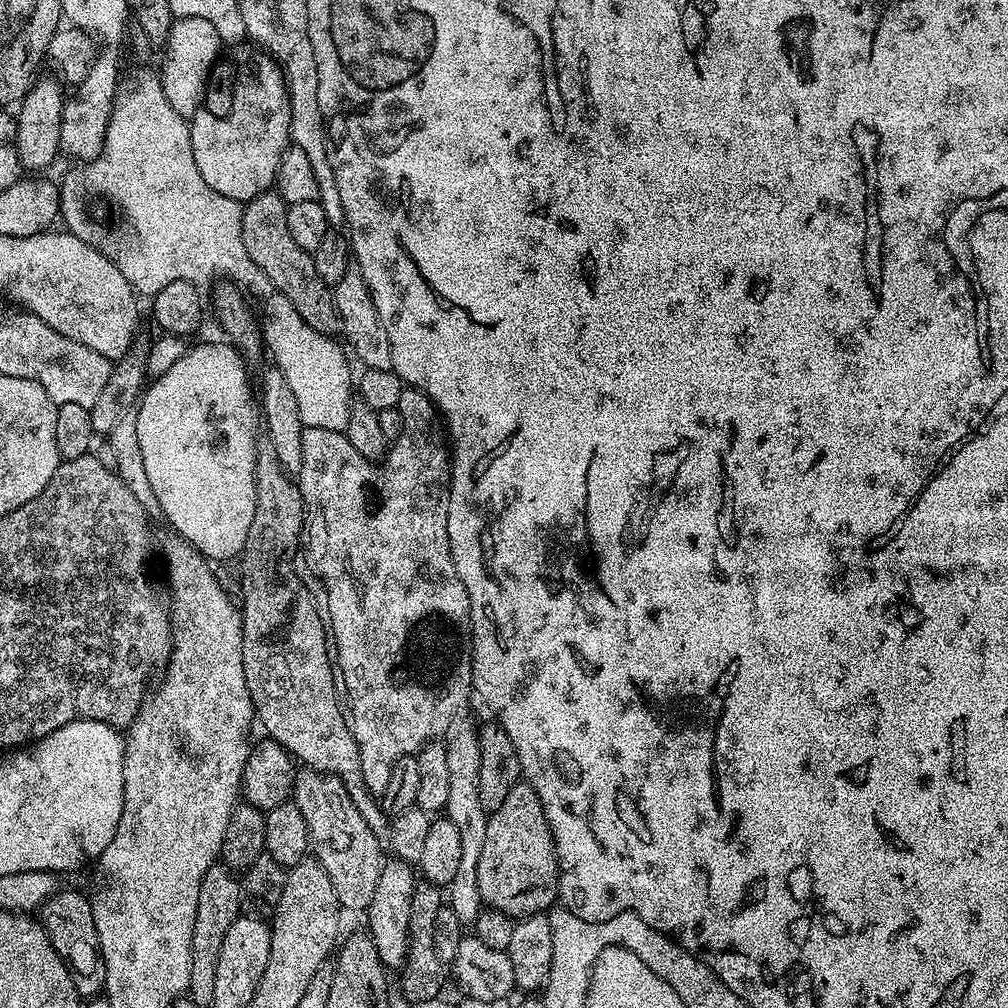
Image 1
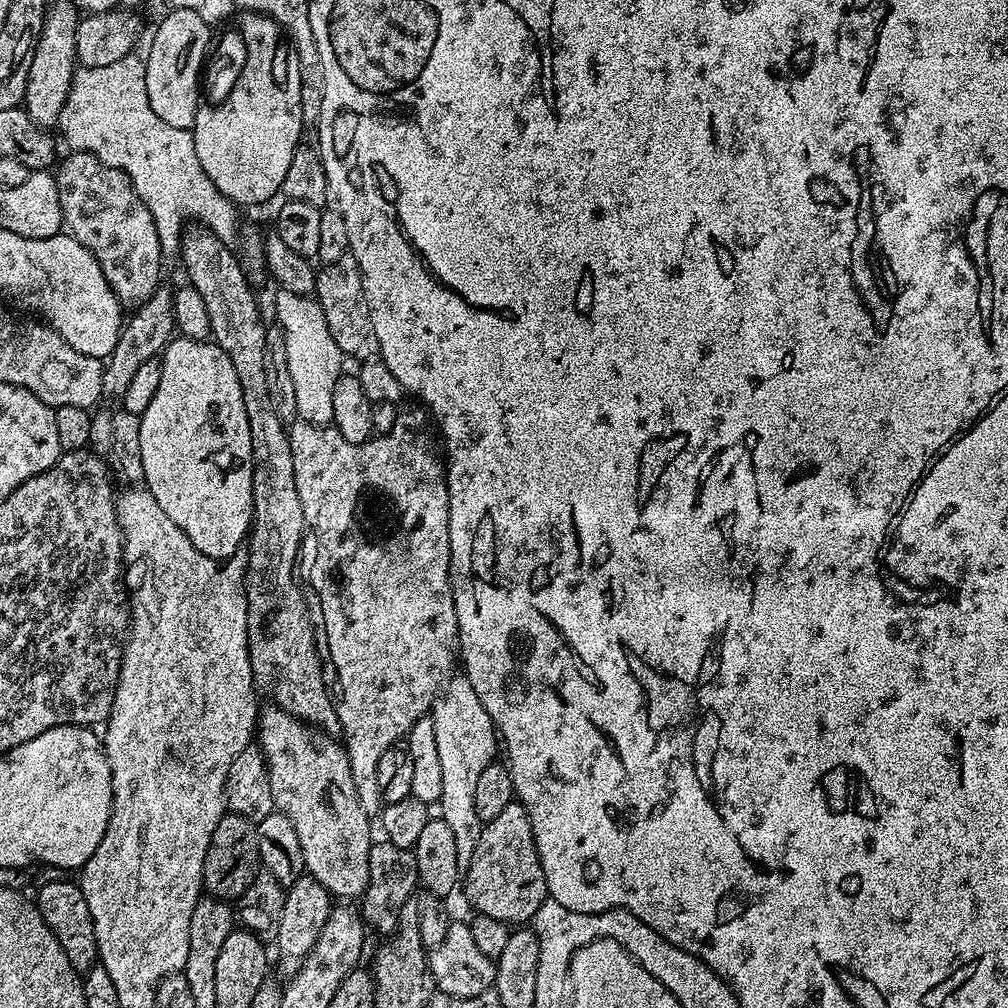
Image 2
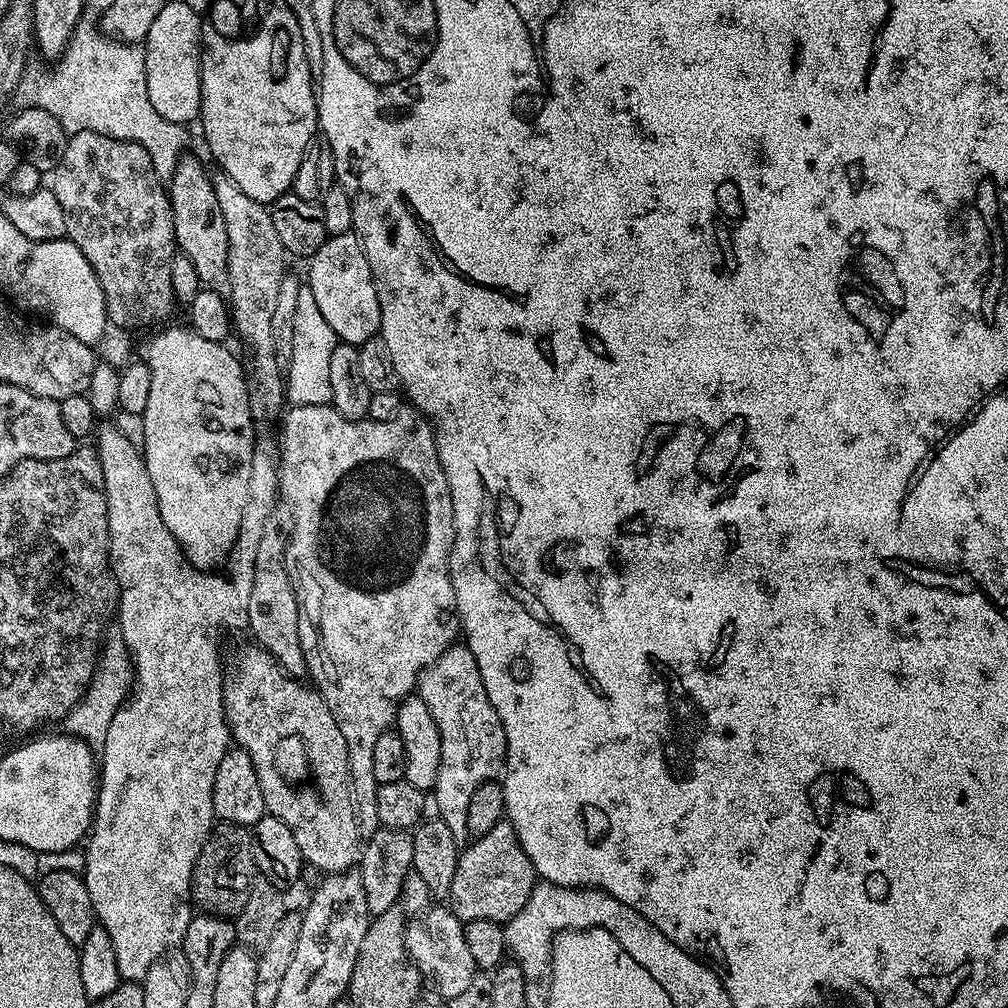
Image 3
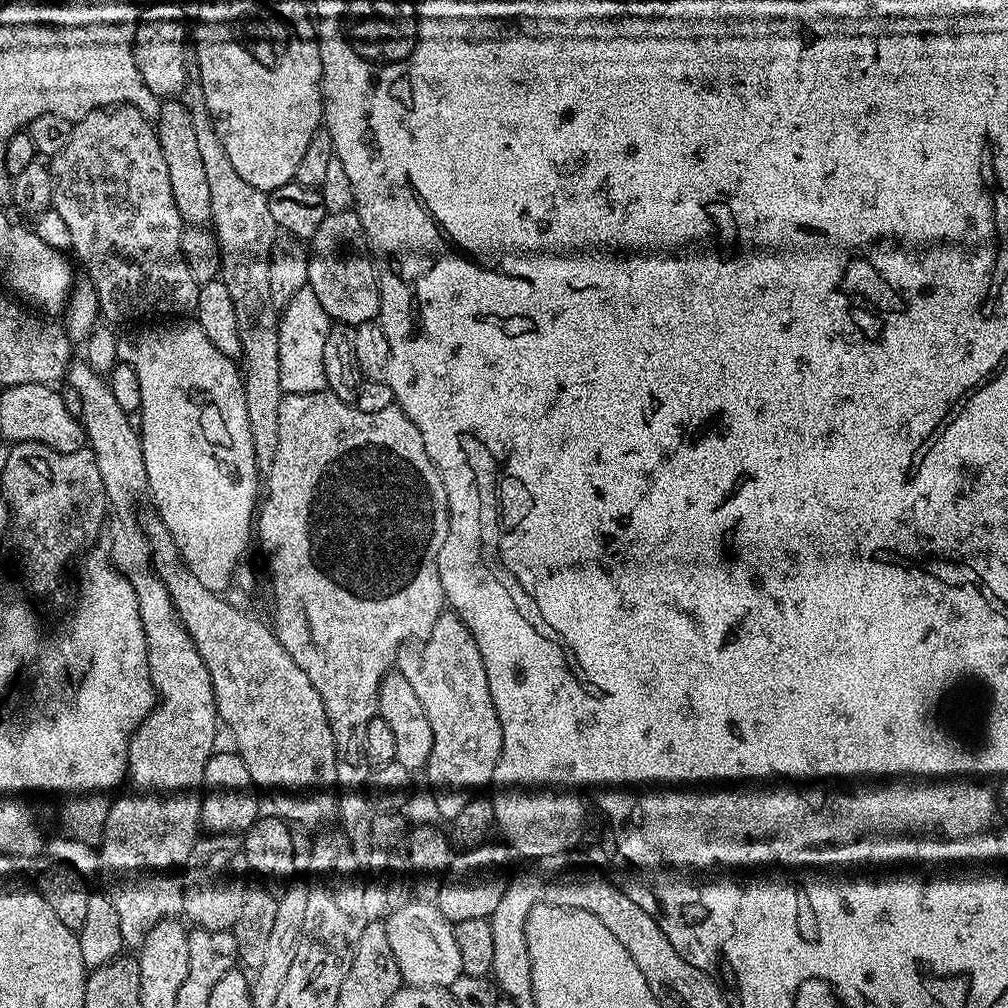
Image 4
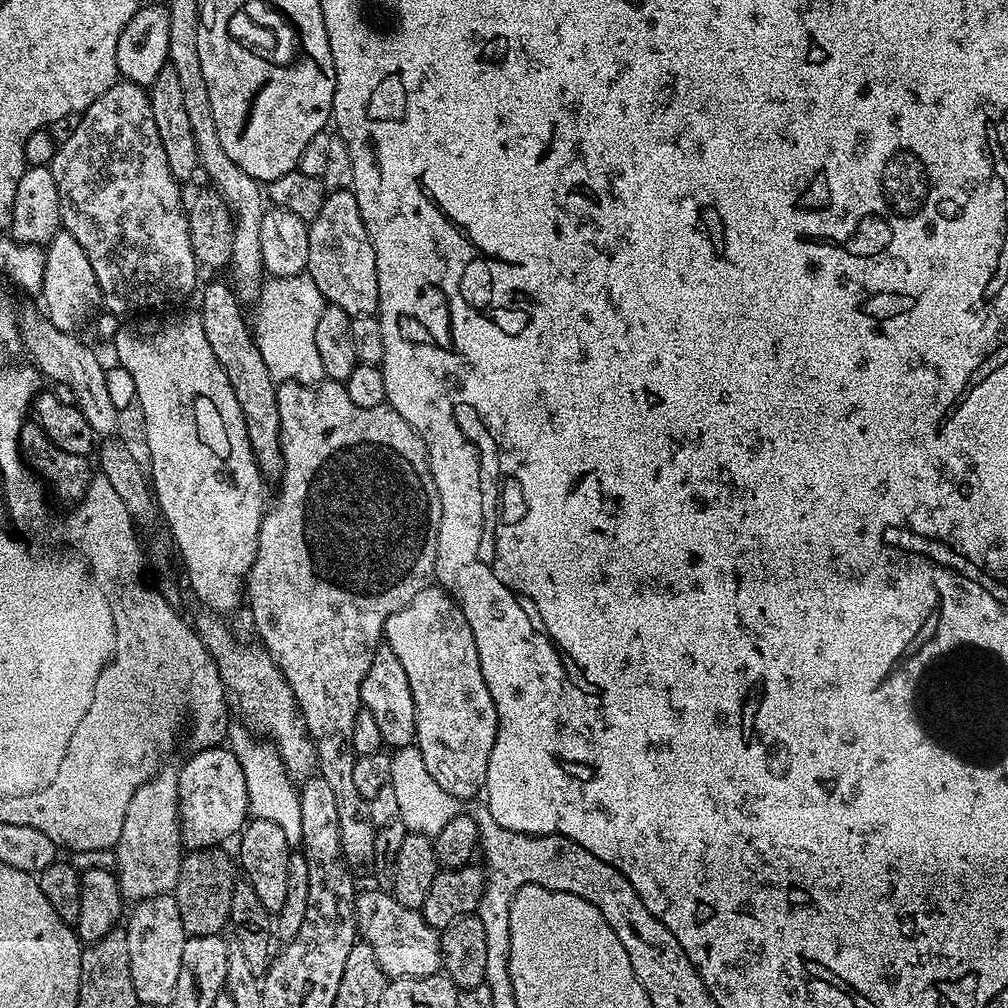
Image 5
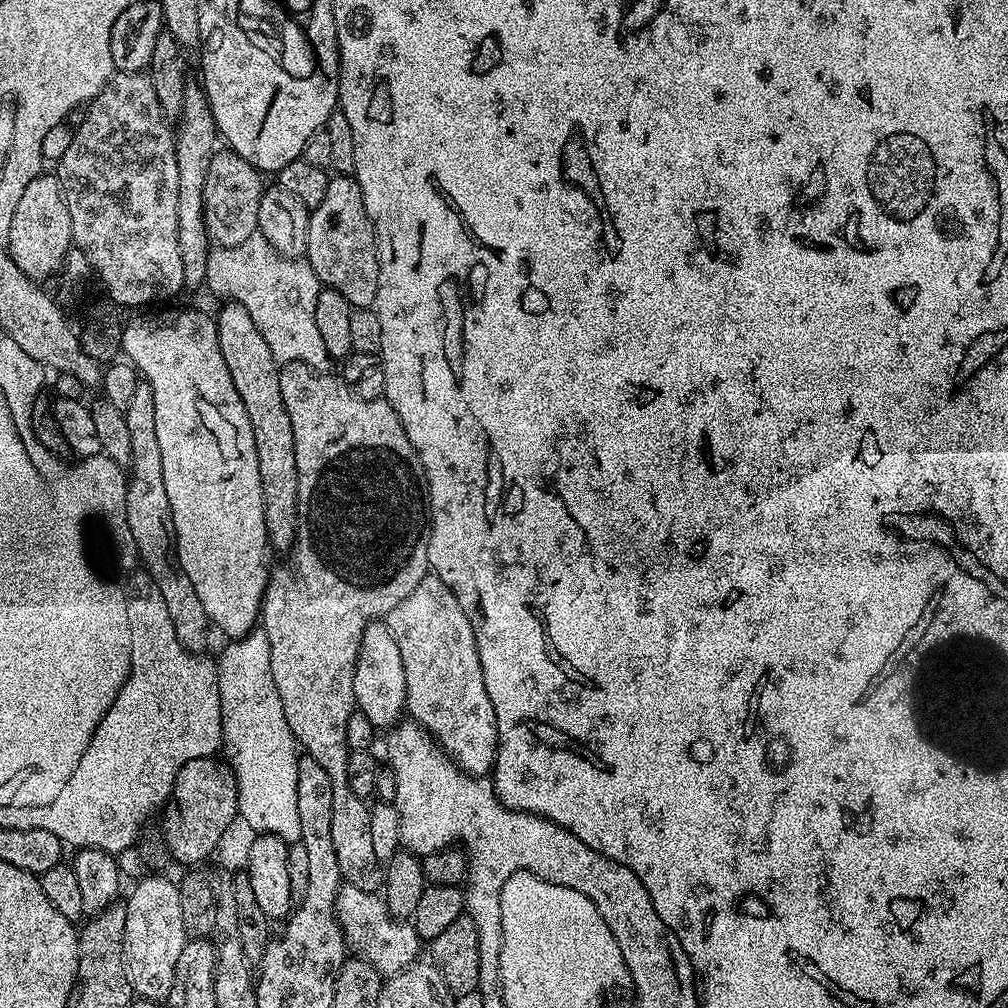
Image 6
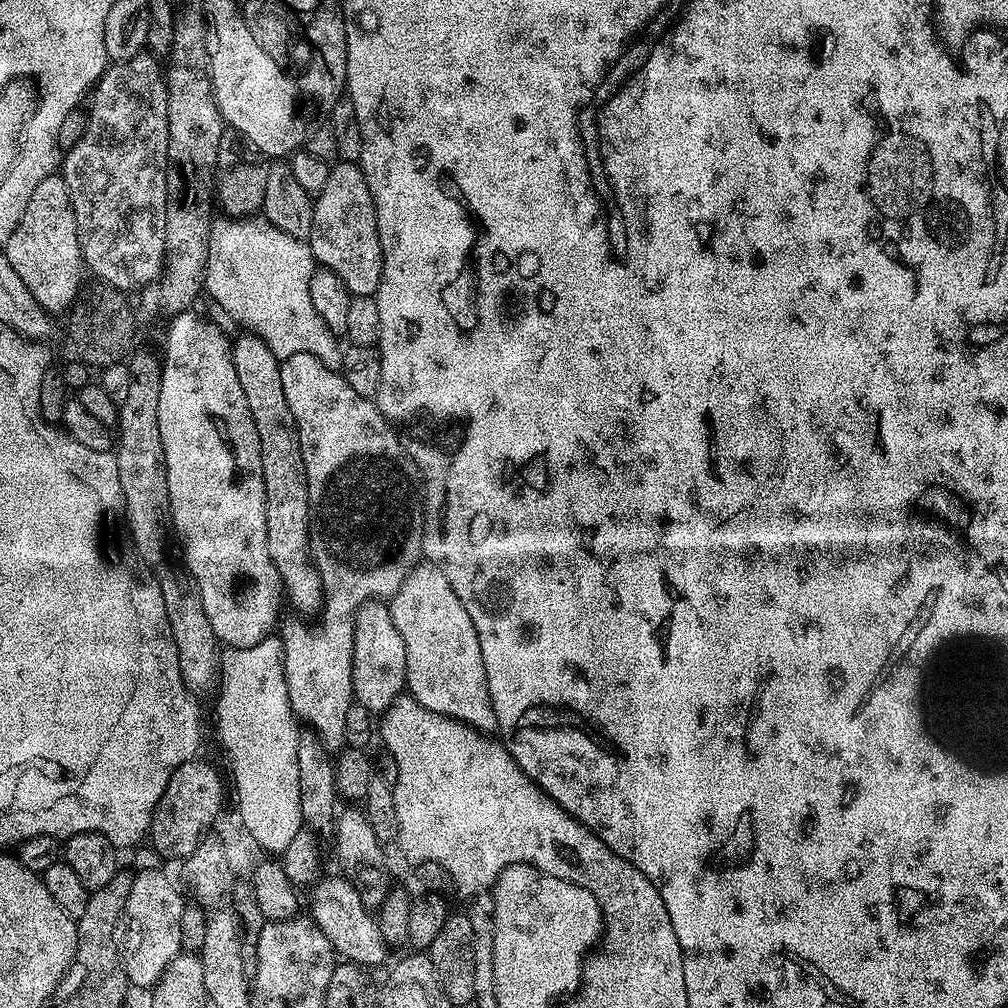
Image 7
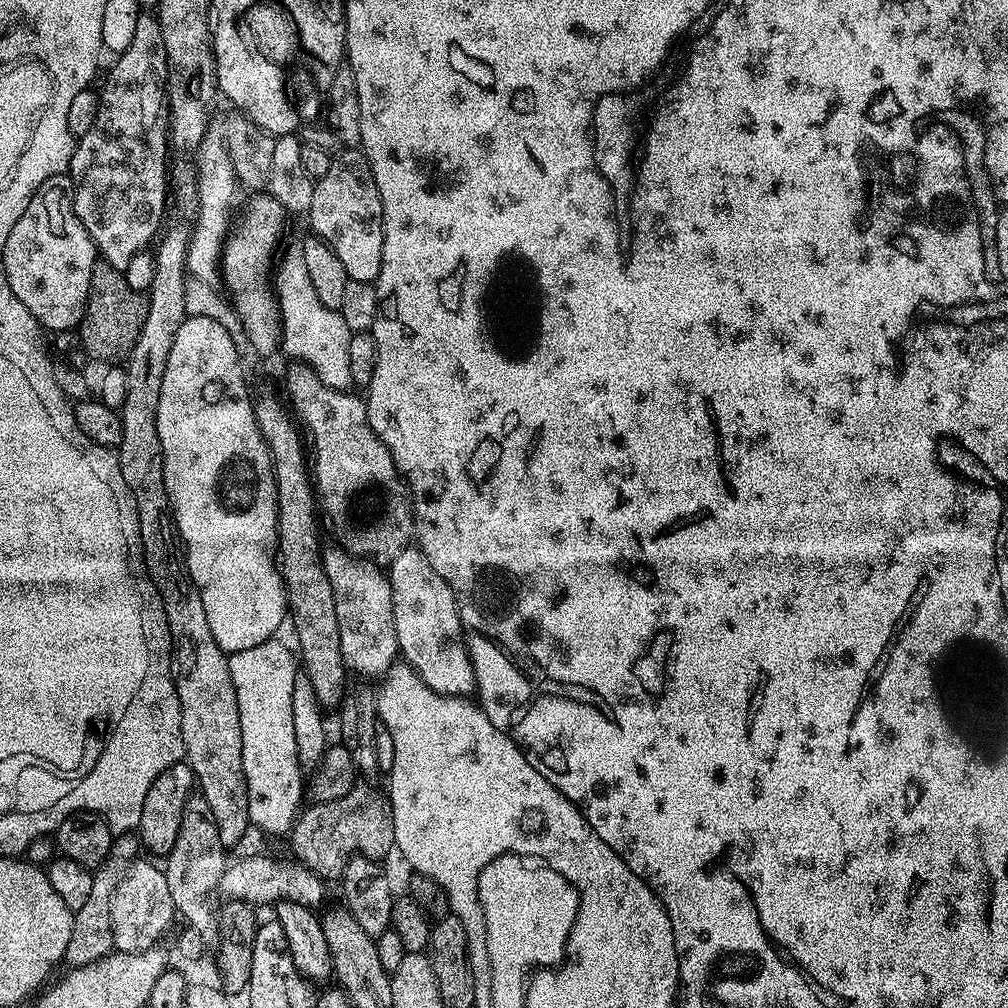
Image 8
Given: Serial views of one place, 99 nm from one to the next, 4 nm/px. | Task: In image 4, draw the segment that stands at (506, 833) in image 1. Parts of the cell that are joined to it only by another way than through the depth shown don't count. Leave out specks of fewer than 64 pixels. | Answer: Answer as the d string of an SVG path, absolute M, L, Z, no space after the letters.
M485 842L477 848L470 848L453 855L452 863L448 865L439 881L440 889L436 892L434 903L437 910L447 920L452 921L453 925L466 922L466 918L487 920L498 908L498 902L502 902L502 894L506 881L509 879L508 852L510 853L510 848L504 842L492 843Z

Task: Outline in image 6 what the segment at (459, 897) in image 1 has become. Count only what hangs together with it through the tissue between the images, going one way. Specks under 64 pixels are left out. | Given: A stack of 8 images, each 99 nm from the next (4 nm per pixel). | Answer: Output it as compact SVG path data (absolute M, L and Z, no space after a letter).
M429 574L390 610L386 617L388 628L398 642L402 654L402 670L406 670L406 712L411 719L432 733L437 744L444 749L451 761L470 776L483 776L493 771L496 763L498 726L494 714L494 702L486 694L486 682L482 674L482 662L478 658L478 646L472 624L466 618L458 598L435 576Z

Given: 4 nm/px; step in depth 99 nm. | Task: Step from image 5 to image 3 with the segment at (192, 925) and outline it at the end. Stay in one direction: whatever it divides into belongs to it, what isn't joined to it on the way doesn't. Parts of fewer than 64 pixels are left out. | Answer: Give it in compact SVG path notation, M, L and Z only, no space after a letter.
M219 823L212 829L195 860L192 875L192 899L205 915L234 918L249 897L257 867L252 852L251 831L245 825Z

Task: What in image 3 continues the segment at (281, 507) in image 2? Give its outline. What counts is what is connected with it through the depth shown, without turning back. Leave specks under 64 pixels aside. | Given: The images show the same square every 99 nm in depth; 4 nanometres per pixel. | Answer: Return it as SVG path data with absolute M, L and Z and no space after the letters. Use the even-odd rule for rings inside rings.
M191 154L181 156L172 171L166 191L172 204L174 234L177 249L198 270L201 285L217 290L228 286L228 243L226 242L226 222L222 219L222 210L218 206L218 194L212 189L212 179L200 160ZM269 526L259 543L258 559L254 561L254 586L250 590L246 628L252 631L256 639L253 641L276 659L287 676L300 678L307 673L308 667L298 638L298 602L284 563L285 547L285 533L280 533L276 526Z

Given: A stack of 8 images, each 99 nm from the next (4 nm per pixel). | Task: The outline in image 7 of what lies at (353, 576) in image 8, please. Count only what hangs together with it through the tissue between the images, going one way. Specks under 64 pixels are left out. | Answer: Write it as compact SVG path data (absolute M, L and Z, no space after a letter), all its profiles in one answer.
M376 598L357 609L352 626L352 694L355 703L368 709L369 713L382 714L406 688L406 646L402 646L402 634L398 634L398 626L394 626L391 607Z

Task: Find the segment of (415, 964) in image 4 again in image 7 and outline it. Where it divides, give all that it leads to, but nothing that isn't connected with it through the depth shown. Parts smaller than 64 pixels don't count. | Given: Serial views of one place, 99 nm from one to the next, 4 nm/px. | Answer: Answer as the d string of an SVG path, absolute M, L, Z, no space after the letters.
M343 875L328 876L317 879L311 885L312 891L312 912L310 919L316 923L326 934L326 938L332 944L333 953L345 961L369 966L368 964L380 964L384 960L386 945L380 928L376 924L376 916L358 898L358 890L349 880L345 880Z

